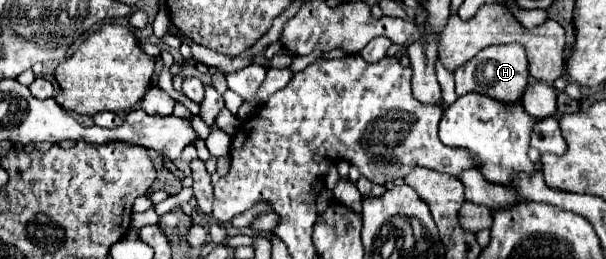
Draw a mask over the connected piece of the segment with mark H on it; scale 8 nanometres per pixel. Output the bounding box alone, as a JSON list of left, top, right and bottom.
[454,44,530,104]

